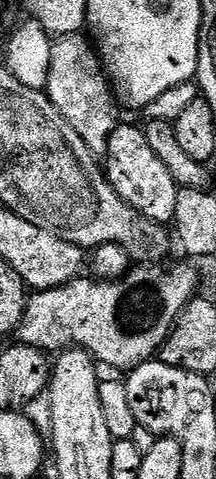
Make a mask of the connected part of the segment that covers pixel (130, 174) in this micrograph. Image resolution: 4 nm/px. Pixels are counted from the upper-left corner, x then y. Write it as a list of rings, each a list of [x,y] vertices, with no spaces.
[[[118,124],[109,137],[109,148],[105,156],[103,168],[113,190],[147,220],[162,227],[168,226],[175,215],[175,199],[179,187],[171,171],[163,167],[163,159],[159,159],[159,155],[151,151],[151,143],[147,143],[144,128]]]

